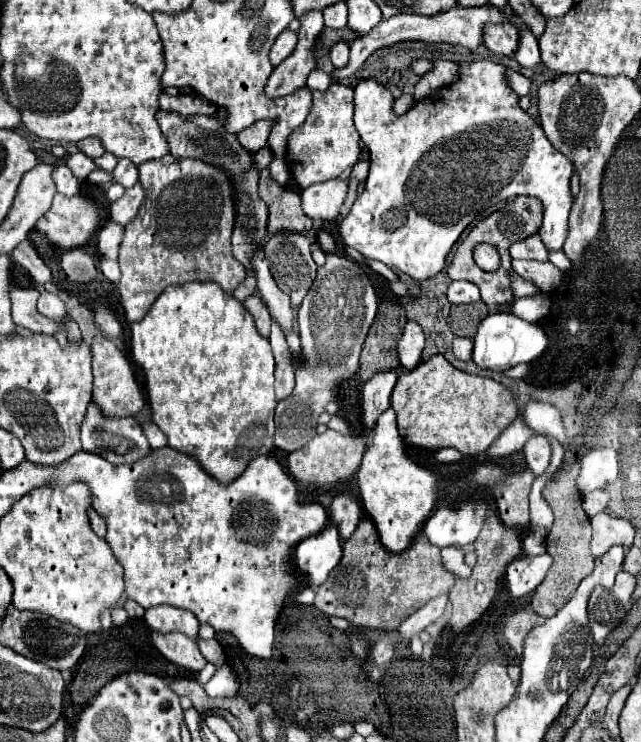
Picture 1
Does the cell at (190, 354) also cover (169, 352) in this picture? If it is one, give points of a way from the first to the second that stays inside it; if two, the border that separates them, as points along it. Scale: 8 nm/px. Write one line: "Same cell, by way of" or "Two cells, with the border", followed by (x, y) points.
Same cell, by way of (179, 352)

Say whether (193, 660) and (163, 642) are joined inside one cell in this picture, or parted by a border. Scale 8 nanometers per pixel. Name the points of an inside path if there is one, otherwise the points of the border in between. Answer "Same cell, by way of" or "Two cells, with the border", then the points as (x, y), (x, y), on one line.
Same cell, by way of (168, 652)

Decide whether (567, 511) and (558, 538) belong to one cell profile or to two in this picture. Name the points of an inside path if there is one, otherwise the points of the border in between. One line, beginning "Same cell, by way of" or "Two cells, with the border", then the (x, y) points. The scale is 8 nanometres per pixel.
Same cell, by way of (559, 525)

